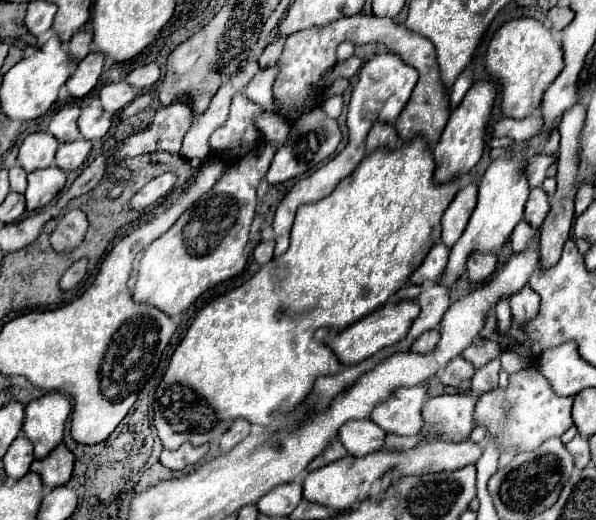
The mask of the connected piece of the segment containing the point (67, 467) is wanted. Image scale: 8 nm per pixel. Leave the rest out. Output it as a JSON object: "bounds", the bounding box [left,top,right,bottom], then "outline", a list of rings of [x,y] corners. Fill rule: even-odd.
{"bounds":[31,442,75,488],"outline":[[[61,442],[43,460],[35,460],[31,464],[31,472],[37,472],[47,488],[55,488],[69,482],[73,472],[73,462],[75,462],[75,456]]]}

